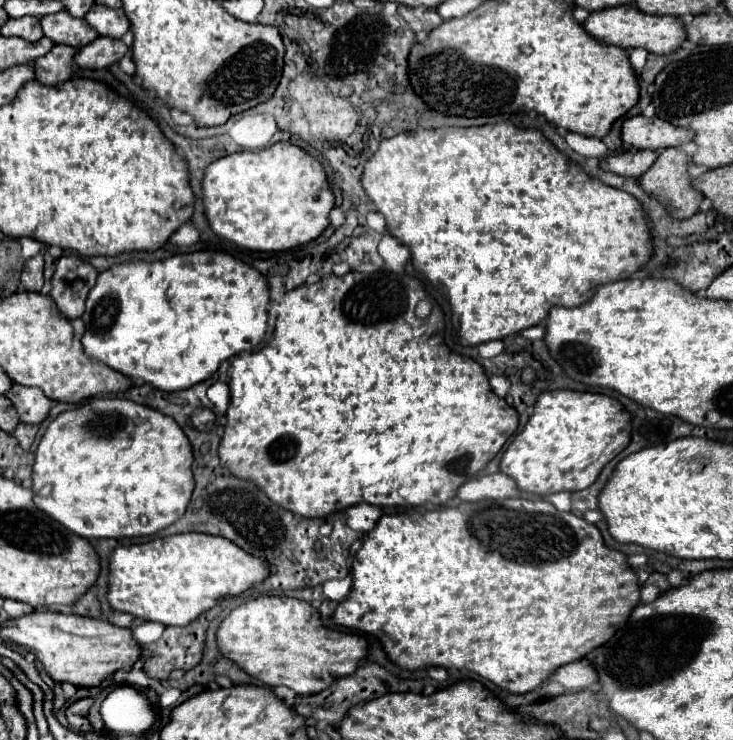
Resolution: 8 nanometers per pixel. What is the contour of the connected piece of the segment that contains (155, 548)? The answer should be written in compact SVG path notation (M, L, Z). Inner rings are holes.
M180 533L140 545L116 547L110 555L106 601L114 611L162 625L186 625L226 595L238 595L268 575L262 559L240 551L222 537Z

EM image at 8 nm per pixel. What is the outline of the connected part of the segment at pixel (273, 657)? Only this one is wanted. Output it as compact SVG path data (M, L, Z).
M258 597L236 607L220 623L216 643L246 675L266 687L290 687L296 695L314 695L328 689L334 679L354 673L358 661L366 655L364 637L326 629L310 603L290 597Z

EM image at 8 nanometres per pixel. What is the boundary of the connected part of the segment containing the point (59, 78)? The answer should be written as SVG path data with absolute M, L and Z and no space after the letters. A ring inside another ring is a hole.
M54 45L46 55L34 61L36 81L42 85L58 85L72 75L72 57L76 55L74 47L68 45Z

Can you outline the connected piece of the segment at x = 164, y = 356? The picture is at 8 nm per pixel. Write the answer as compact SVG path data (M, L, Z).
M196 251L196 253L186 253L186 255L174 255L168 257L164 261L134 261L134 263L120 263L120 265L112 265L108 271L100 273L96 279L96 285L92 287L88 299L86 299L86 311L82 315L82 321L86 325L86 331L82 335L82 347L84 353L96 361L102 361L104 365L112 367L114 371L120 371L126 377L132 377L136 381L154 385L162 391L182 391L188 389L200 381L210 379L222 361L242 353L242 351L252 351L256 349L264 335L266 335L266 317L268 317L268 285L266 279L262 277L260 283L260 273L256 269L252 269L250 265L244 265L240 259L234 259L228 253L216 253L216 251Z

